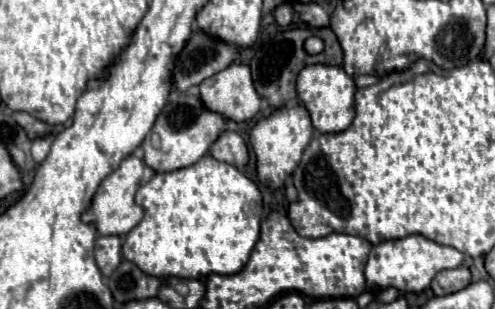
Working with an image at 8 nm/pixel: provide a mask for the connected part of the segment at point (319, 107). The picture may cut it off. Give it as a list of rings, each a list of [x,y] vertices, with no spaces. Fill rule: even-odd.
[[[308,65],[300,71],[300,79],[296,83],[298,87],[298,99],[308,107],[312,115],[312,125],[314,129],[320,131],[344,131],[344,127],[350,127],[356,105],[354,105],[354,93],[356,93],[356,83],[354,79],[336,65]]]

